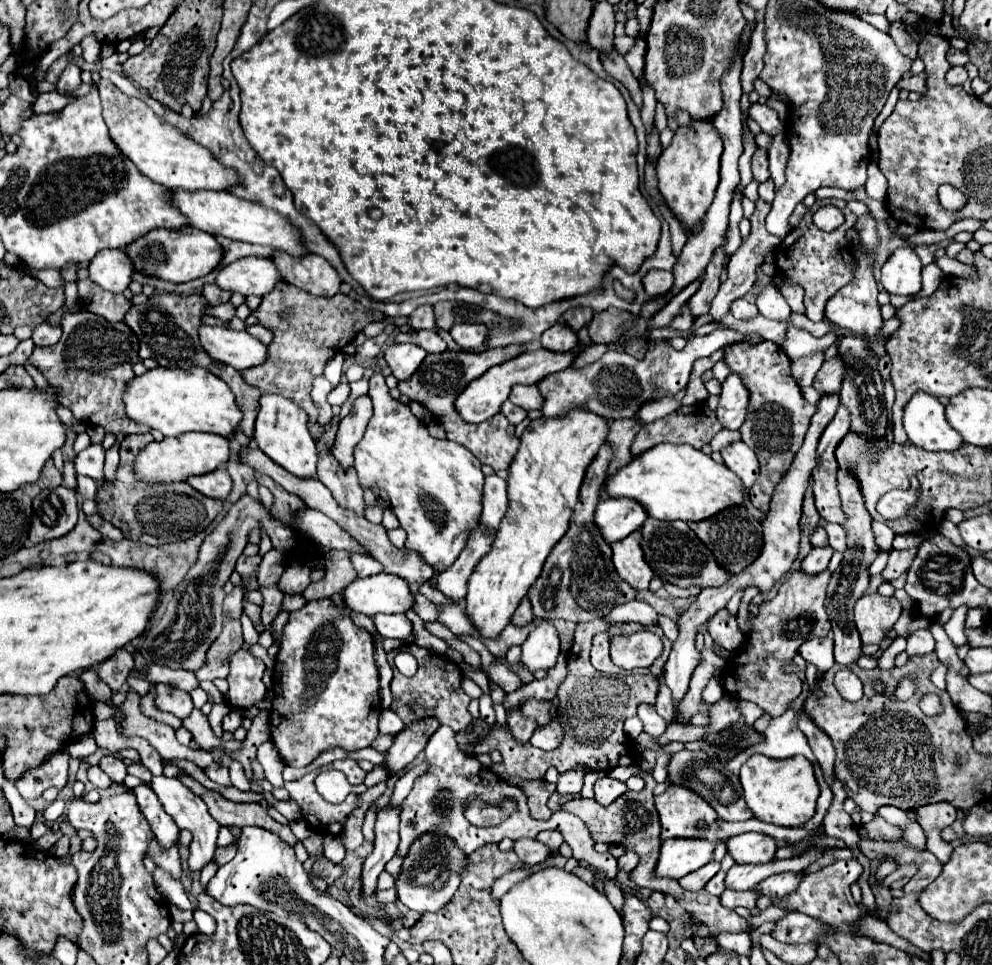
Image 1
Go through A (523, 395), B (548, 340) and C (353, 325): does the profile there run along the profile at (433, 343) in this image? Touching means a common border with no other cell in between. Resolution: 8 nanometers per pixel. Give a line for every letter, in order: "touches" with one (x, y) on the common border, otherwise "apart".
A: apart
B: apart
C: apart

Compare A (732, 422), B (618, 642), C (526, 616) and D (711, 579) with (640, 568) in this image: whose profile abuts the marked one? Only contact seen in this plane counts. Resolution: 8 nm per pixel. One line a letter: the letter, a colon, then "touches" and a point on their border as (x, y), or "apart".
A: apart
B: apart
C: apart
D: touches (644, 555)

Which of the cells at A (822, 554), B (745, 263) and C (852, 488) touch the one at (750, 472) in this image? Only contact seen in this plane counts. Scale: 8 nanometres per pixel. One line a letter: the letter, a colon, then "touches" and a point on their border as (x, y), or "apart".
A: apart
B: apart
C: apart

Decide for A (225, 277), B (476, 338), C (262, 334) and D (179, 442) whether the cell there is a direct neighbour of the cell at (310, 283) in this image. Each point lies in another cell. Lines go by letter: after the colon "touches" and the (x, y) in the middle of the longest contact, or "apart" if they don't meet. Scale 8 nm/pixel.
A: touches (276, 268)
B: apart
C: apart
D: apart

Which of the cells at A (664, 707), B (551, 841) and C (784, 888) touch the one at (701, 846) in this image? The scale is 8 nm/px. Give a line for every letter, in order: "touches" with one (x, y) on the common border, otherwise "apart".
A: apart
B: apart
C: apart

